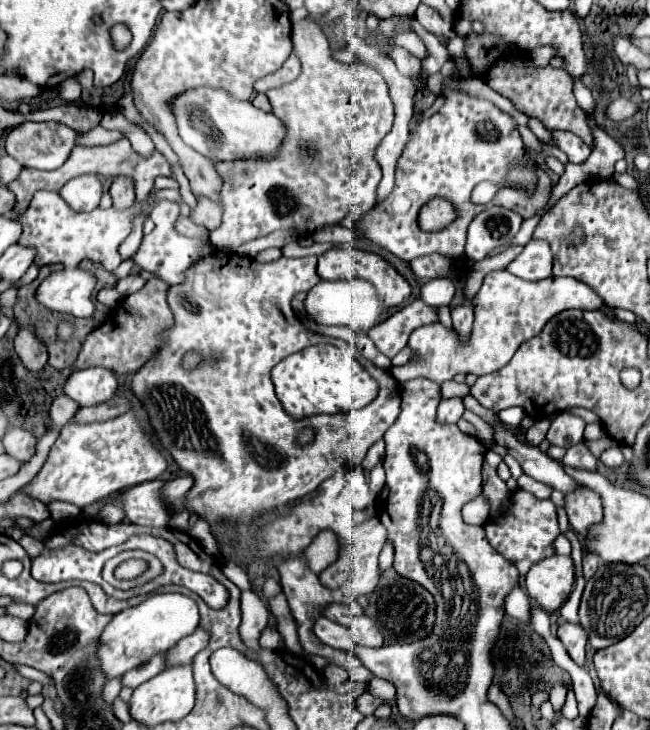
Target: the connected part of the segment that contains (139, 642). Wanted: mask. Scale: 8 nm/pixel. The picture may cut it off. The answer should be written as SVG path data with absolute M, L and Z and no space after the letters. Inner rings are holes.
M183 593L151 595L137 607L123 609L121 613L117 613L111 625L105 627L101 635L101 667L105 669L105 675L109 679L123 675L129 669L149 661L149 657L175 647L183 637L193 633L197 625L199 607L191 597Z

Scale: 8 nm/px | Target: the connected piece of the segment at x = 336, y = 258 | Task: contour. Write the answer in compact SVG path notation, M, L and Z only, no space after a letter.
M333 247L319 257L317 273L321 279L327 279L327 281L331 281L331 279L365 279L365 281L373 283L373 287L377 289L379 299L385 307L401 305L411 295L411 285L405 281L405 277L401 273L397 273L397 269L389 261L385 261L383 257L379 257L371 251L355 251L355 249Z

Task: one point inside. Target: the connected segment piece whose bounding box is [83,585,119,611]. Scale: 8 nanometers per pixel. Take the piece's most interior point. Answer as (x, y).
(101, 602)

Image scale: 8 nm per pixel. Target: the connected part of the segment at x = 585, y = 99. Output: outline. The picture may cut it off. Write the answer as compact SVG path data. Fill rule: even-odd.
M573 77L573 81L575 81L575 85L573 85L575 99L577 99L577 103L581 105L581 109L585 109L585 111L589 113L589 117L591 117L591 115L593 115L595 99L593 99L593 95L591 95L589 87L583 83L583 79L581 79L581 77Z

